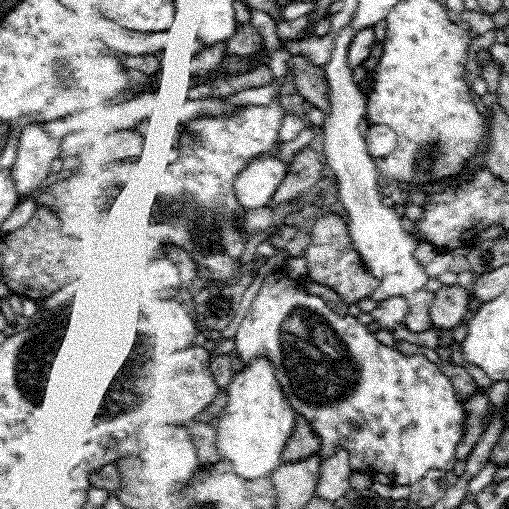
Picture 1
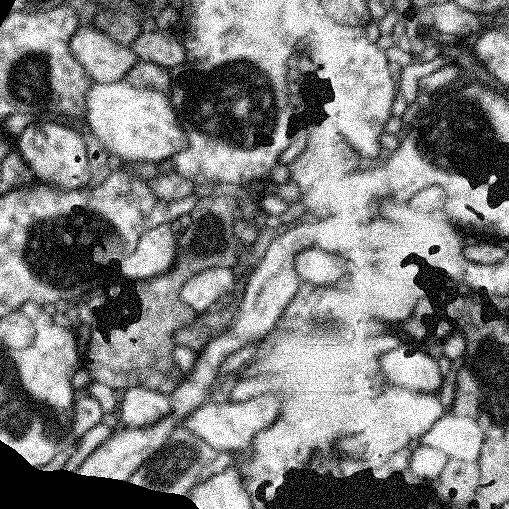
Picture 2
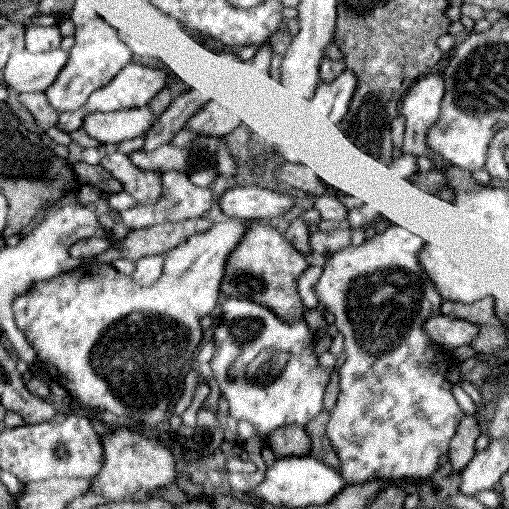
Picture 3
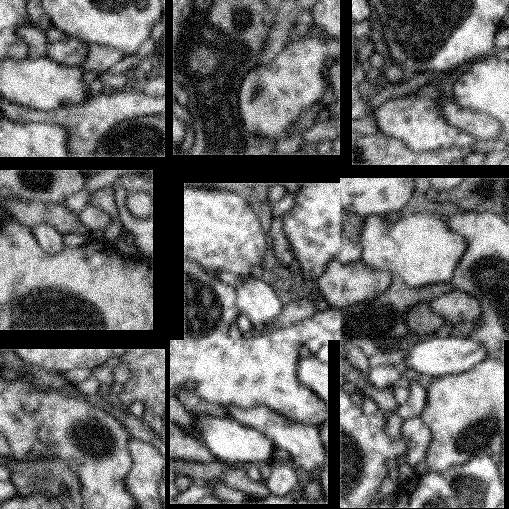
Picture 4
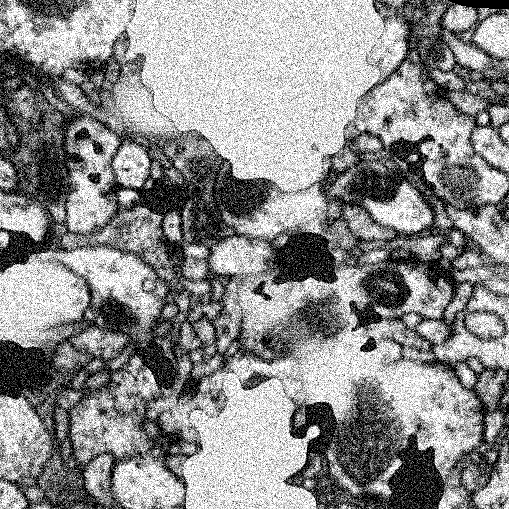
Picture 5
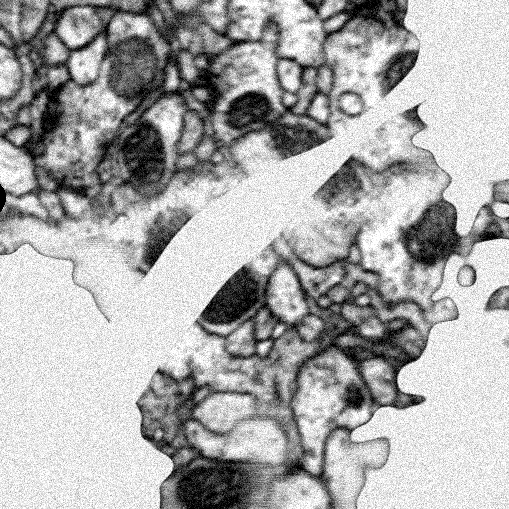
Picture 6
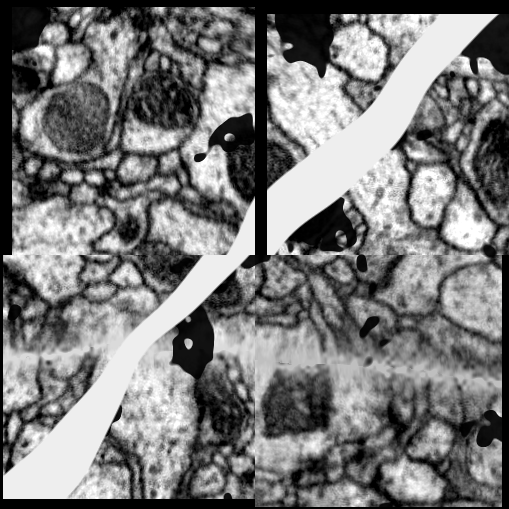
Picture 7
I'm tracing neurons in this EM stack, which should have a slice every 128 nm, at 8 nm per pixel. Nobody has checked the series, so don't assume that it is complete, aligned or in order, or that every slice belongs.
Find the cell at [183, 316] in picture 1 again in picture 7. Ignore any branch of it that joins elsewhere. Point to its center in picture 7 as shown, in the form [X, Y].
[433, 188]

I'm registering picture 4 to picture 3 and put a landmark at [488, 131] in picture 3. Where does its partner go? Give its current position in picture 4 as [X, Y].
[89, 489]

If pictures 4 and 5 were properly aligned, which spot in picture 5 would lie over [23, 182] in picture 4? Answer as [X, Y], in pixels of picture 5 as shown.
[370, 293]

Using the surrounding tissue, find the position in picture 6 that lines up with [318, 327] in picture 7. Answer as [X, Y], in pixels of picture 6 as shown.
[370, 310]

